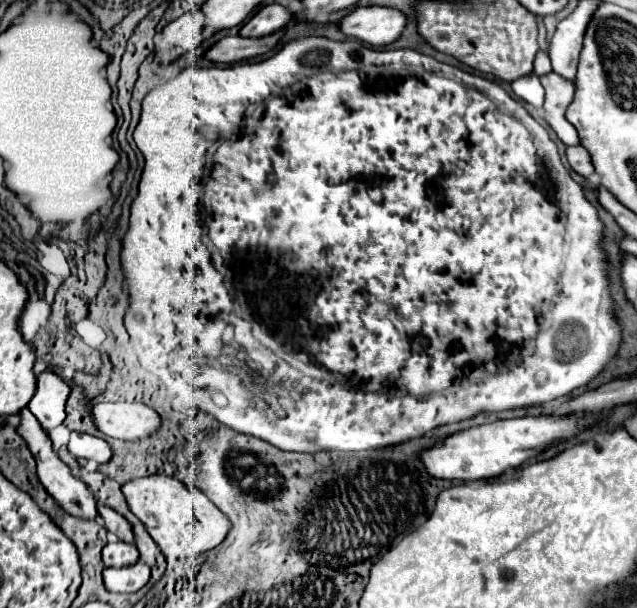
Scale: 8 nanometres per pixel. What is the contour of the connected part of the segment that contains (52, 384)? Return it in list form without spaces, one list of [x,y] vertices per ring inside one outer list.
[[[45,370],[37,376],[37,390],[27,408],[45,430],[51,430],[65,420],[65,402],[69,392],[71,386],[59,374]]]

